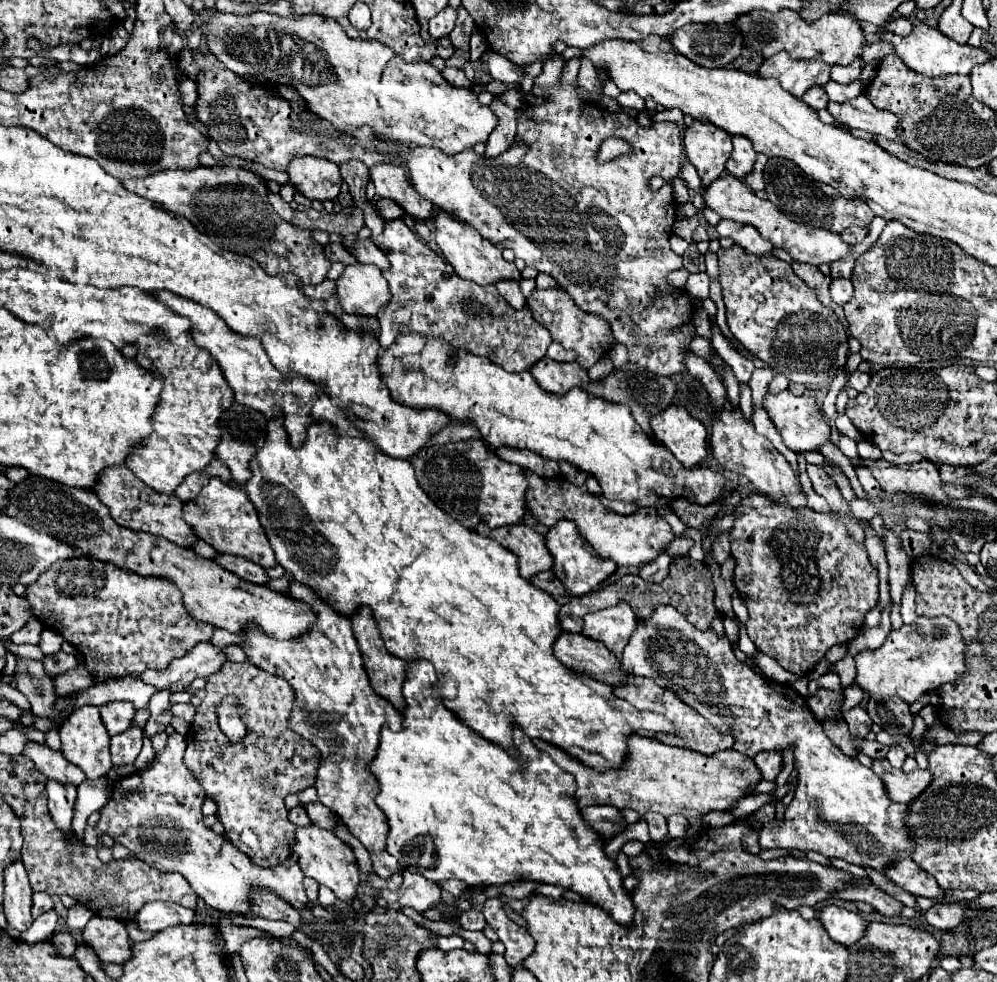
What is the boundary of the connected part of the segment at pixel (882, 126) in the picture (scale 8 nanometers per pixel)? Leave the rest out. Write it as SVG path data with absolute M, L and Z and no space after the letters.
M865 93L845 103L831 101L827 109L839 123L849 125L851 129L863 129L863 131L883 135L893 141L901 141L899 117L895 113L873 107L873 103L869 101L869 97L865 97Z

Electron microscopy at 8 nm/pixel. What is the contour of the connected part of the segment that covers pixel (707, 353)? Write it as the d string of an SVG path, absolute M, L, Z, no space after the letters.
M699 335L693 337L690 348L692 353L696 356L702 357L706 360L709 360L716 355L716 351L712 347L711 341Z

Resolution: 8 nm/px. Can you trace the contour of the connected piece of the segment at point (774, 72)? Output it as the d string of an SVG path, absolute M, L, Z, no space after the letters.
M781 51L773 57L767 57L759 65L757 75L763 79L779 79L785 91L795 97L803 97L803 93L813 85L825 85L829 81L829 71L831 65L825 65L825 61L793 59L789 57L789 53Z

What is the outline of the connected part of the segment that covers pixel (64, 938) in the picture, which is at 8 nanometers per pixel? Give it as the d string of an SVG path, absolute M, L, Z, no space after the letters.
M57 933L53 939L51 939L51 943L53 943L53 947L57 949L57 953L61 955L61 957L73 957L73 953L75 953L75 939L69 935L69 933Z

